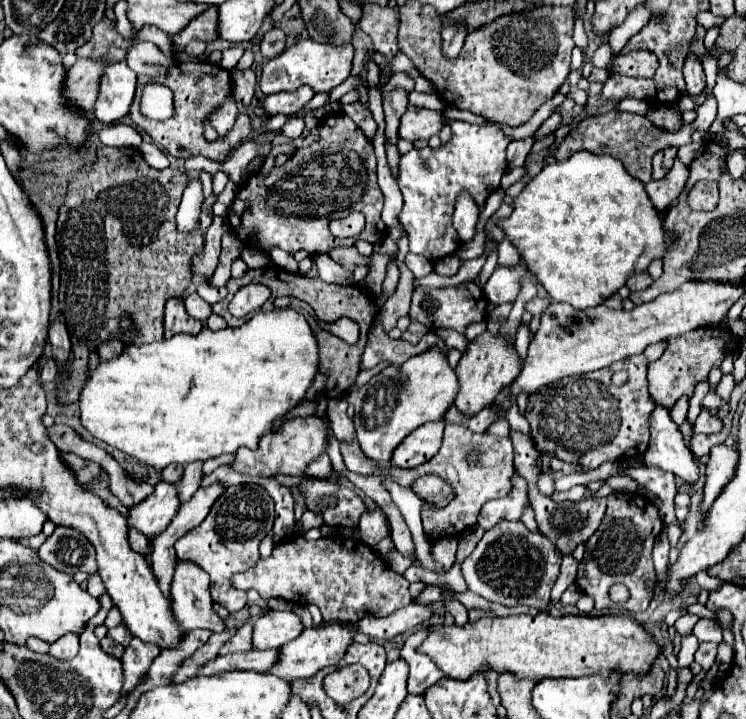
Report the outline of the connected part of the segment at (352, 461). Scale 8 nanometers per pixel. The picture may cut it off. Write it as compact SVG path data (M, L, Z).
M356 443L352 445L340 445L342 449L342 457L344 457L344 463L350 471L354 473L360 473L360 475L372 475L376 471L376 465L372 461L368 461L362 453L360 453L360 447Z

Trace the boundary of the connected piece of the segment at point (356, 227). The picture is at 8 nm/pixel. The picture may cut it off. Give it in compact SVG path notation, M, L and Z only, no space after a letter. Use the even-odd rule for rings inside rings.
M350 213L344 219L336 219L330 223L330 231L336 237L356 237L364 229L364 215L362 213Z

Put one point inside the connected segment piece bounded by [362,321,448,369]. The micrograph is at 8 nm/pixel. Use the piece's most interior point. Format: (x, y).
(380, 348)

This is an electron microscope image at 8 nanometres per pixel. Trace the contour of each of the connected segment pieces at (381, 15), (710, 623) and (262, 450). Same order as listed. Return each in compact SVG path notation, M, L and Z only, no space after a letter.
M374 3L362 5L364 15L360 21L362 31L366 31L372 41L374 49L384 53L388 59L396 55L396 35L398 35L398 9L394 7L380 7Z
M700 619L694 625L692 633L698 637L698 641L712 641L712 643L720 643L722 641L722 627L714 619Z
M318 415L294 417L282 427L282 431L274 435L264 435L256 451L250 451L244 447L238 449L232 469L250 477L252 475L256 477L278 477L278 475L304 477L304 469L308 467L308 463L312 463L316 457L328 451L328 435L330 435L328 417L318 417Z

